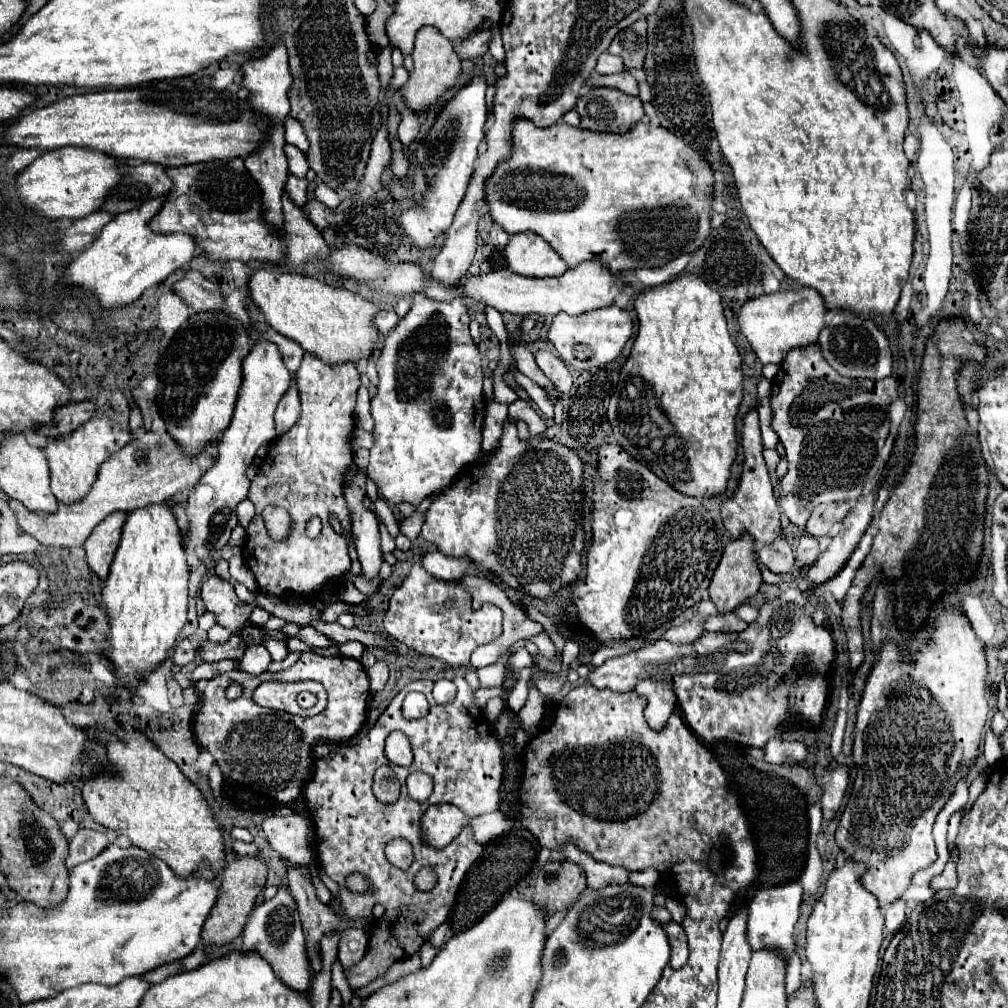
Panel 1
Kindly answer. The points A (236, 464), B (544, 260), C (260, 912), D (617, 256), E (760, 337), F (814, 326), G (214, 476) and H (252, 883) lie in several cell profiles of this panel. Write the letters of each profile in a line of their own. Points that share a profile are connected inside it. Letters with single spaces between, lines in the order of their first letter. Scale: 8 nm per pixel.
A G
B
C
D
E F
H

